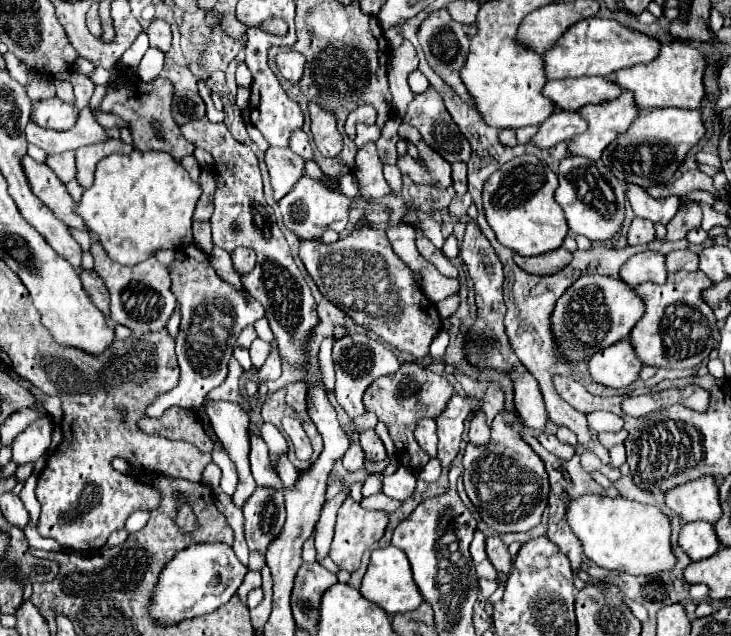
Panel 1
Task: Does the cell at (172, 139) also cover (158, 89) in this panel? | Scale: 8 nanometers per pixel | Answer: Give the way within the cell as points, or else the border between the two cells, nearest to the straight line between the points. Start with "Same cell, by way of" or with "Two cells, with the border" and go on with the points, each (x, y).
Same cell, by way of (165, 114)

